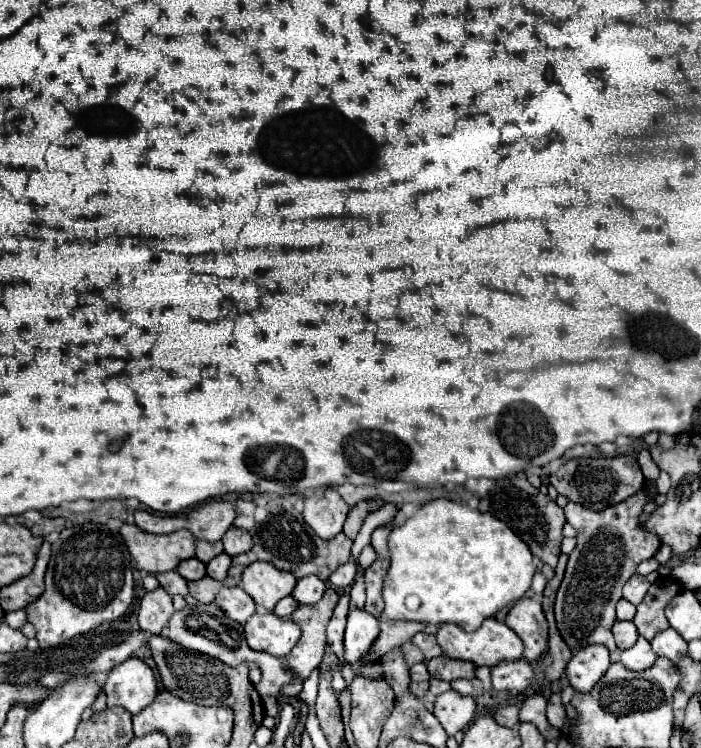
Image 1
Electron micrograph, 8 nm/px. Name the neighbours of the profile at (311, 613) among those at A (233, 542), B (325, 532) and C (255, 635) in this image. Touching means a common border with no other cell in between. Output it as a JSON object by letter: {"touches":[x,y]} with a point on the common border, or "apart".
{"A":"apart","B":"apart","C":{"touches":[298,638]}}

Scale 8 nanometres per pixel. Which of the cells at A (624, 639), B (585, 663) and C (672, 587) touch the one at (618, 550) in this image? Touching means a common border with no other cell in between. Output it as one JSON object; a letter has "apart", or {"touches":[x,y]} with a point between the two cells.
{"A":{"touches":[613,636]},"B":{"touches":[597,643]},"C":"apart"}

